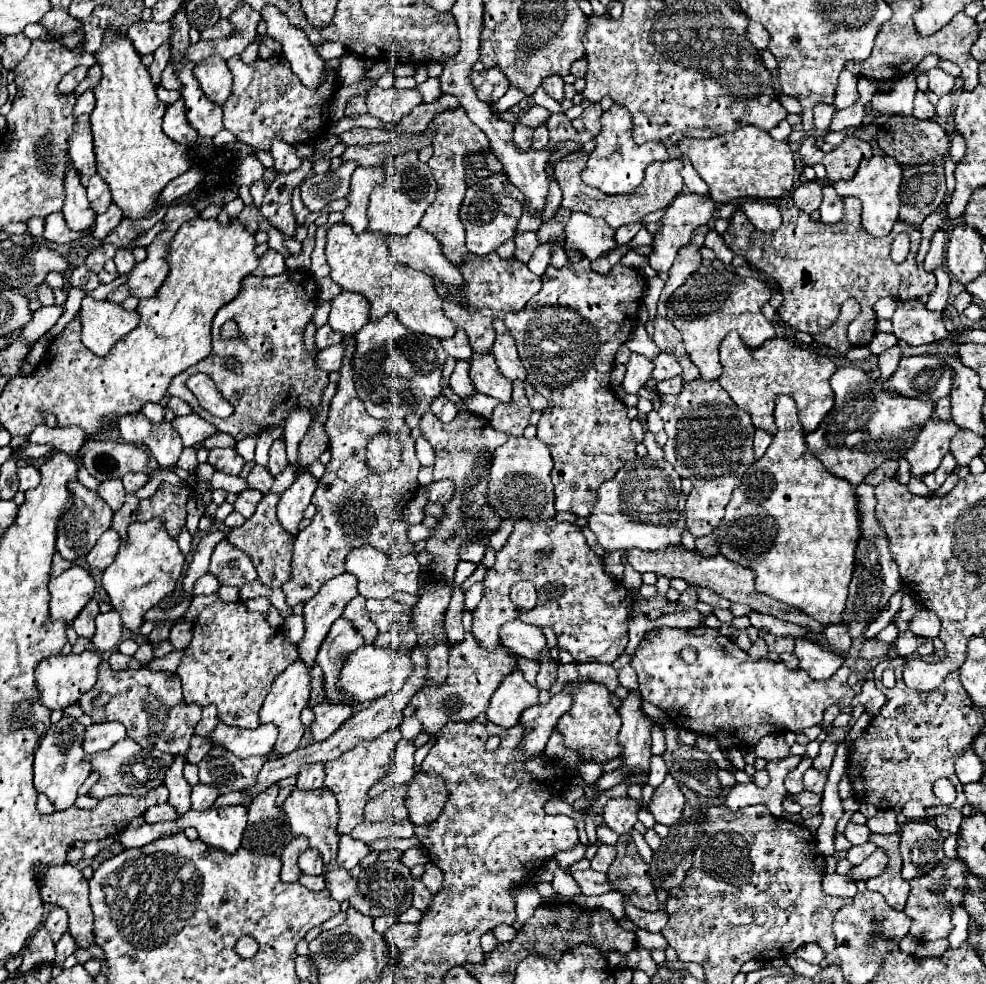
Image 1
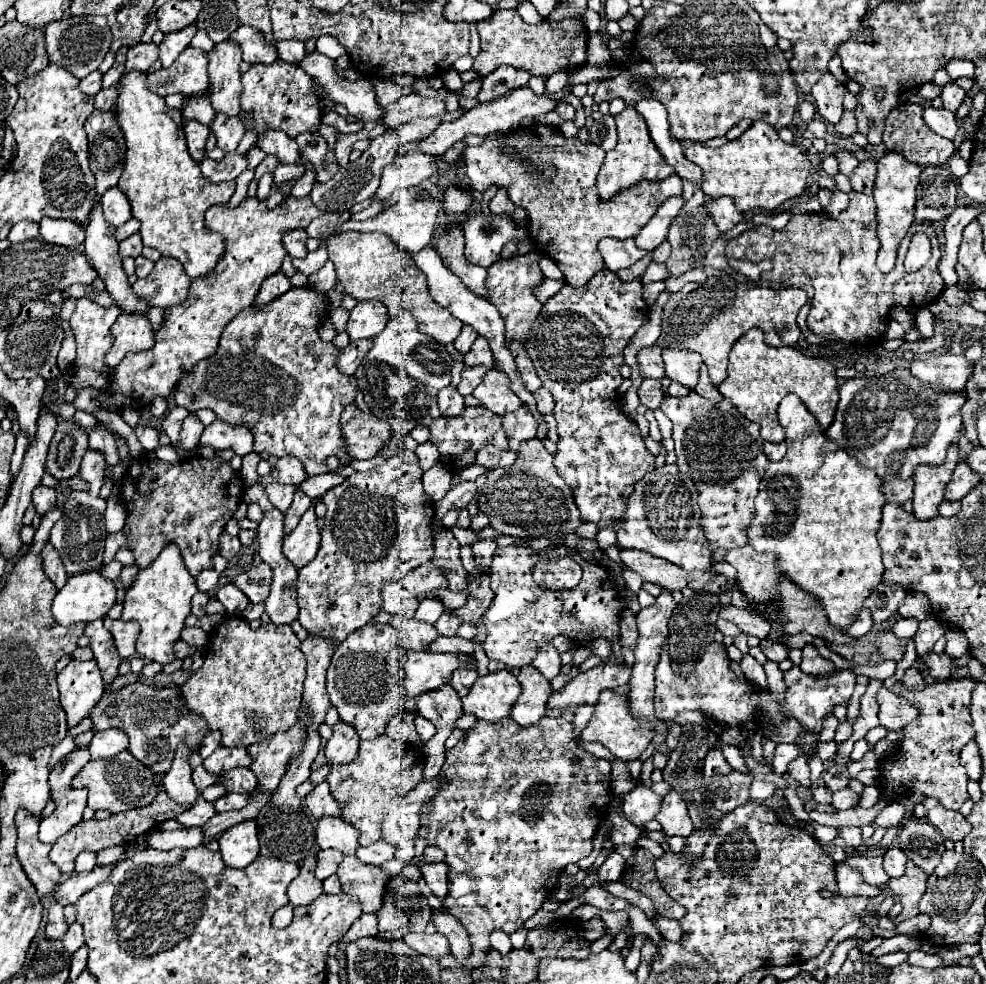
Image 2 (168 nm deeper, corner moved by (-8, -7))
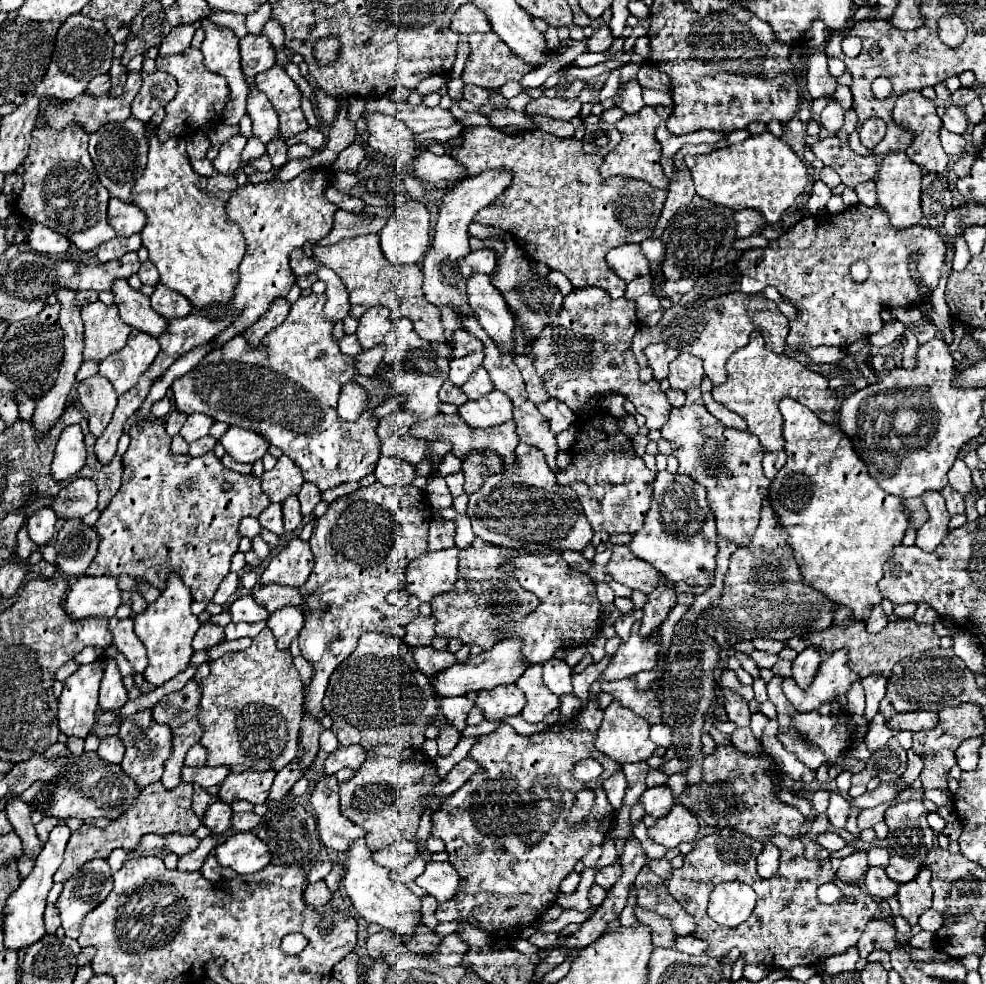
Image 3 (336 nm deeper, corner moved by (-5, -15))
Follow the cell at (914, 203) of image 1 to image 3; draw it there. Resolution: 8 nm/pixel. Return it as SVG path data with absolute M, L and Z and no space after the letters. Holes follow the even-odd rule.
M926 174L922 178L922 212L938 216L952 208L952 192L946 174Z

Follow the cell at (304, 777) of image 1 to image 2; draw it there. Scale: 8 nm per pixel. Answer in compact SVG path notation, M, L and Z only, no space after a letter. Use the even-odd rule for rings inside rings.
M327 782L317 784L317 786L307 794L305 802L307 802L307 808L313 812L315 818L321 818L321 816L341 818L341 806L337 804L337 800L333 800Z

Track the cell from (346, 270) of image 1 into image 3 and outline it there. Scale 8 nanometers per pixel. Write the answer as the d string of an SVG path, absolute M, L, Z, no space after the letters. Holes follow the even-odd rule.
M378 234L344 238L338 244L332 244L332 246L314 246L312 252L314 252L314 258L318 258L322 264L332 268L340 276L340 280L344 282L344 286L348 290L350 304L360 304L364 308L388 306L390 308L390 320L406 316L406 318L412 320L418 336L422 336L426 342L446 344L440 310L434 304L430 304L426 300L424 292L422 292L422 270L420 270L420 266L418 264L408 264L408 266L390 264L380 250Z

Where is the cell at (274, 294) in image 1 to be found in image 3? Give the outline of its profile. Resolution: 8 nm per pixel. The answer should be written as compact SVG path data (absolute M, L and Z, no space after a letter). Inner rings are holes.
M316 294L300 296L292 304L286 320L280 326L272 328L262 338L258 348L250 346L242 334L236 334L220 350L212 352L210 360L200 360L188 374L172 382L172 392L178 412L186 416L200 412L214 420L258 432L260 436L266 438L270 446L280 448L288 458L294 460L294 464L302 470L304 482L312 482L320 490L328 490L344 482L360 480L374 472L380 444L376 438L378 420L372 416L372 410L390 394L390 388L386 388L386 384L378 384L376 378L368 376L368 380L356 380L358 374L354 370L354 358L340 352L338 344L332 340L334 324L322 316L324 302L326 296L316 296ZM350 380L358 382L368 394L368 404L356 422L344 422L336 414L336 402L340 390Z

